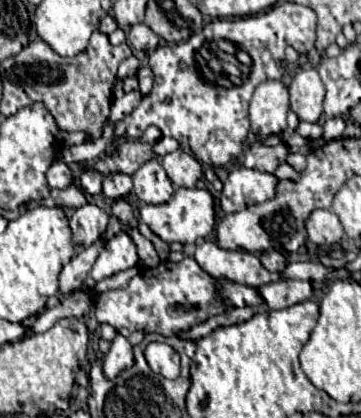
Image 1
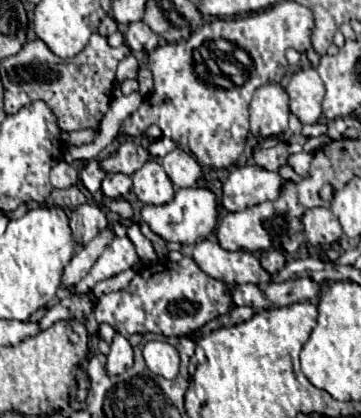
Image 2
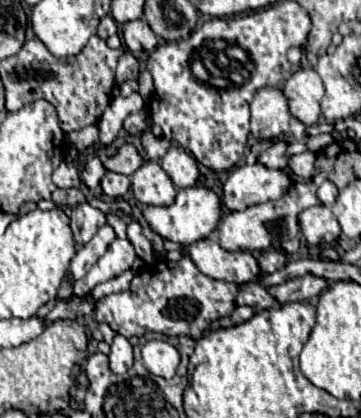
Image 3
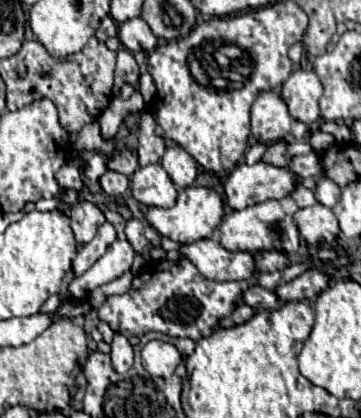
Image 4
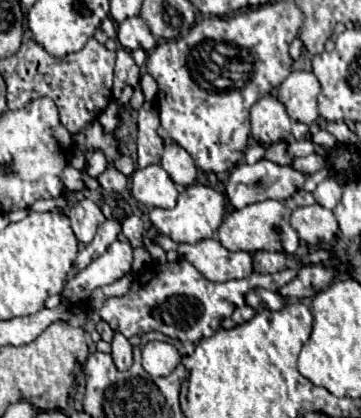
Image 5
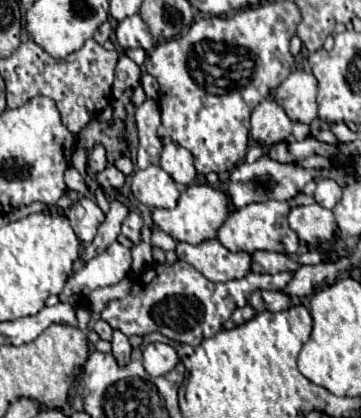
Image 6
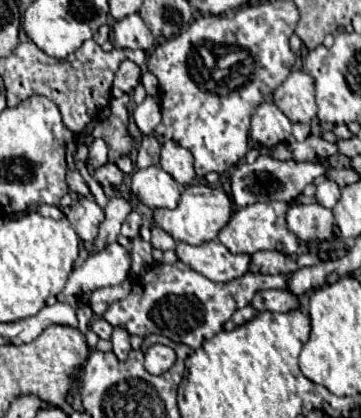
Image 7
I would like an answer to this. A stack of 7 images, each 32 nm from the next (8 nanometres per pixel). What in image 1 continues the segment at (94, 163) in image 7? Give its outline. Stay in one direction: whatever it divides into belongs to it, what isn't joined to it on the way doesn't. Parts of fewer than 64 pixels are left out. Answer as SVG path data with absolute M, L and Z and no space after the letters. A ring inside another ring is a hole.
M88 166L84 172L82 172L82 176L80 176L80 182L82 182L82 188L84 188L84 192L86 194L100 194L102 192L102 178L104 176L100 176L100 172L96 172L92 166Z

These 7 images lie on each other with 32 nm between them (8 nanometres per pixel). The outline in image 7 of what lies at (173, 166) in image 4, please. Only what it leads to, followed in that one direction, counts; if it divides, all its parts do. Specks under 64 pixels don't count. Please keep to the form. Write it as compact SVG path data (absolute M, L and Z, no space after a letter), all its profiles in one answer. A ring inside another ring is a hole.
M166 140L162 144L162 152L160 152L160 166L178 182L178 184L190 184L194 174L194 166L192 166L194 158L192 154L182 148L180 144L176 144L174 140Z

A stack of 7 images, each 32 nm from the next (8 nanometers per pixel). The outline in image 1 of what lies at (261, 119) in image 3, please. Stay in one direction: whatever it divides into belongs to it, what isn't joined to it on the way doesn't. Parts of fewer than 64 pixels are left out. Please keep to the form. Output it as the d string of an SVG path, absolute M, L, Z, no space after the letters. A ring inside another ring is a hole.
M278 80L262 82L252 96L250 102L250 126L252 132L260 138L270 134L280 134L286 130L290 100L288 90Z

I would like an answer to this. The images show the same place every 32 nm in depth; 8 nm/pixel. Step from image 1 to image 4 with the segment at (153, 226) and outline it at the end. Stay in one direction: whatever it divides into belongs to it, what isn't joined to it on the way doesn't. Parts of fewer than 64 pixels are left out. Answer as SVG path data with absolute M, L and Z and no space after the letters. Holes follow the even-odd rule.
M188 186L180 190L178 200L172 208L150 208L146 214L146 220L170 240L178 244L192 244L200 238L210 238L212 232L218 228L220 220L224 216L224 202L218 192L204 186Z

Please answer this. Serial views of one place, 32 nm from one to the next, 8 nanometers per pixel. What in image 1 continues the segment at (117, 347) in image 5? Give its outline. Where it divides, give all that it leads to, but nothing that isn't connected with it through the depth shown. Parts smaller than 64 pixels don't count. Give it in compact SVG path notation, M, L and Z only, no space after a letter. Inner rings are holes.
M118 334L112 340L110 352L104 356L104 374L106 374L106 378L116 378L122 370L130 368L133 364L133 346L130 346L130 342L122 334Z

